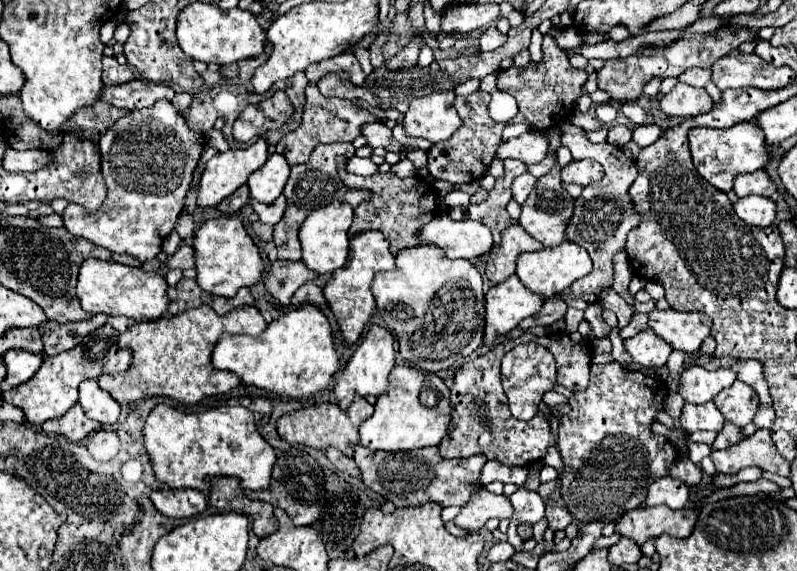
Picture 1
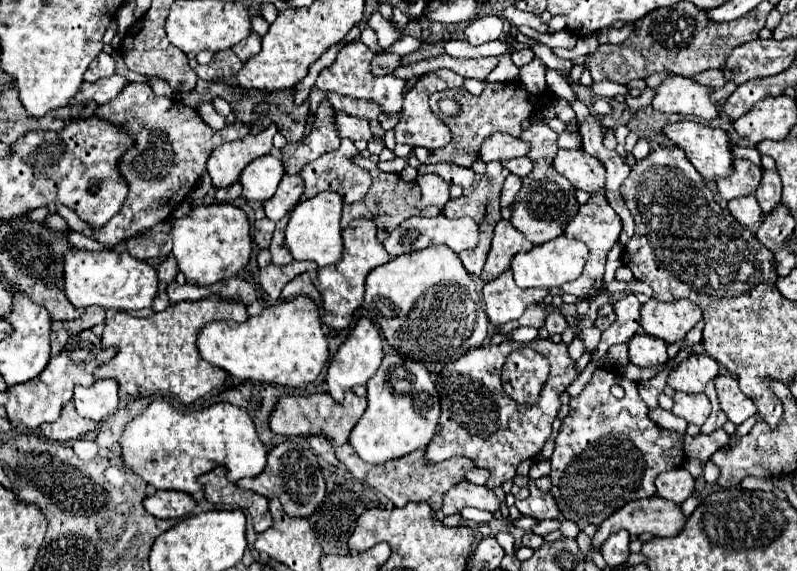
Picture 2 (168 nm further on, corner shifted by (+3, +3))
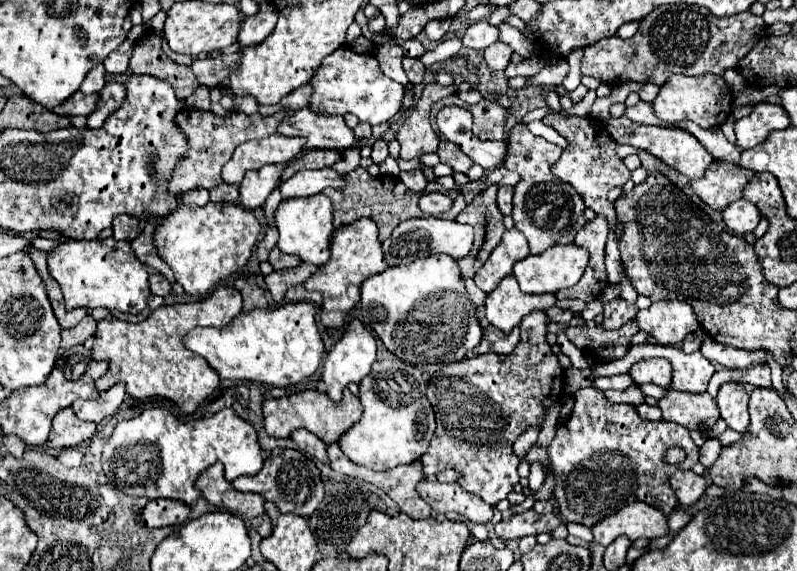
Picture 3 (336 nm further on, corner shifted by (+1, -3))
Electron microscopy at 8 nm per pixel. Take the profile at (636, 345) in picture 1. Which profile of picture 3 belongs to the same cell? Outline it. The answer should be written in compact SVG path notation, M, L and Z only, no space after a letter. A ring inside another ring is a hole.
M665 358L639 360L629 370L635 384L657 384L667 388L671 384L671 364Z

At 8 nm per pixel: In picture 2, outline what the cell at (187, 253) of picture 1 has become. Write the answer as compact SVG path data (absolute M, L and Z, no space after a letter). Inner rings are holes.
M169 256L167 260L163 260L159 266L157 266L157 274L159 274L159 282L165 282L169 284L171 280L175 280L179 268L175 268L175 258Z

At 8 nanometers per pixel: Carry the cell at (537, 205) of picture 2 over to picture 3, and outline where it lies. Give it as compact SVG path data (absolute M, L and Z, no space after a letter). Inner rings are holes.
M521 122L515 124L509 132L509 154L503 166L519 172L521 176L519 184L515 186L511 216L515 220L515 228L525 234L533 254L539 254L557 244L573 244L575 234L587 222L583 216L585 204L581 196L551 172L551 166L559 160L561 152L563 150L557 144L531 134Z

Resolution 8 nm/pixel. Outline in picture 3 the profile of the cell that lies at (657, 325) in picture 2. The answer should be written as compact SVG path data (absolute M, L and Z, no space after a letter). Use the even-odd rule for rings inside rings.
M679 300L653 302L649 308L639 310L635 320L643 332L653 336L663 346L683 342L689 332L699 328L693 308Z

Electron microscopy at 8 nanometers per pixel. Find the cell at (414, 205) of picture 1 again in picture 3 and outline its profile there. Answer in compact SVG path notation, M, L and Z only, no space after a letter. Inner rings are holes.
M357 168L357 170L349 172L349 174L345 174L345 186L343 188L327 188L323 194L333 200L333 216L335 216L333 224L335 224L335 228L353 224L355 220L359 220L359 218L365 216L365 218L371 218L377 224L377 228L379 228L379 240L383 242L385 238L391 236L391 232L395 230L395 226L401 224L403 220L425 216L425 212L421 212L421 208L419 208L417 202L419 202L419 198L423 194L431 194L431 192L447 194L453 200L453 206L447 212L439 214L441 218L455 220L455 216L465 208L463 194L461 192L447 192L437 180L429 182L427 188L425 188L425 192L417 194L417 192L407 190L399 178L391 178L391 176L369 176L367 168Z

